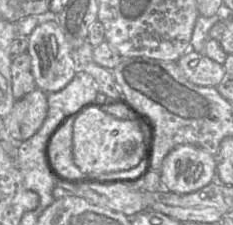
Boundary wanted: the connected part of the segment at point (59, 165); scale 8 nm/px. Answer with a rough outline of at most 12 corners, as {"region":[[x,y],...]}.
{"region":[[69,116],[49,146],[53,167],[66,177],[84,174],[73,159],[73,123]]}

